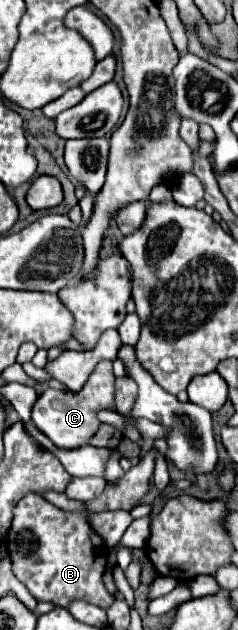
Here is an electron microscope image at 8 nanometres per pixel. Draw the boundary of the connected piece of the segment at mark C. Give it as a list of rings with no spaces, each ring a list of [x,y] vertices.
[[[103,362],[89,376],[85,386],[79,392],[71,390],[53,390],[47,388],[33,406],[33,424],[61,450],[75,450],[87,446],[95,432],[101,428],[97,418],[99,410],[109,410],[115,406],[115,374],[111,362]]]

